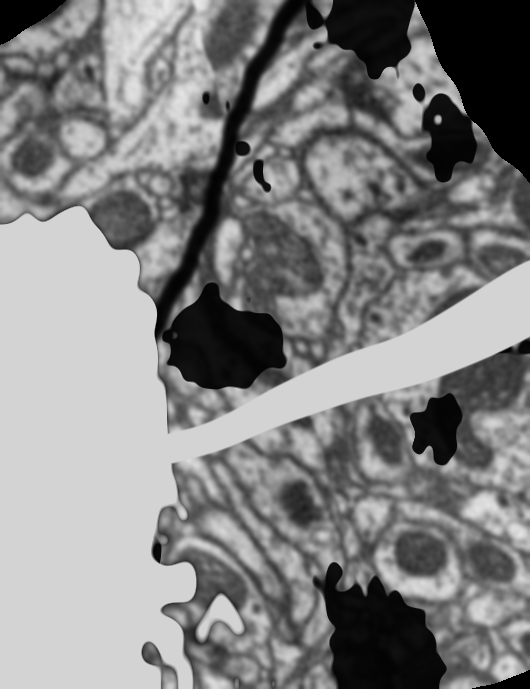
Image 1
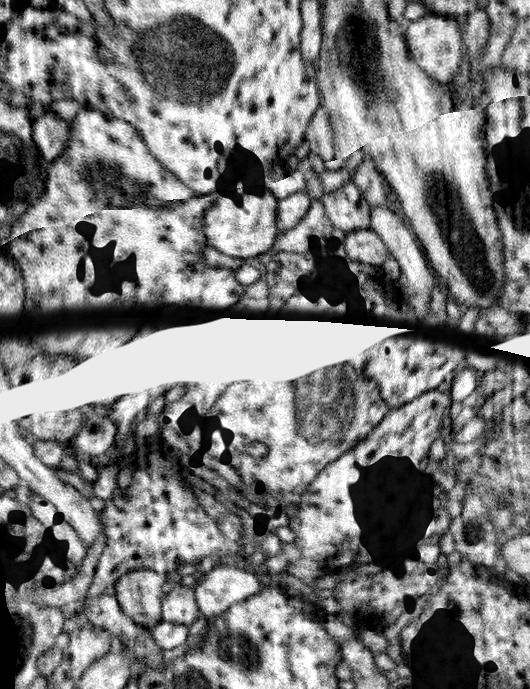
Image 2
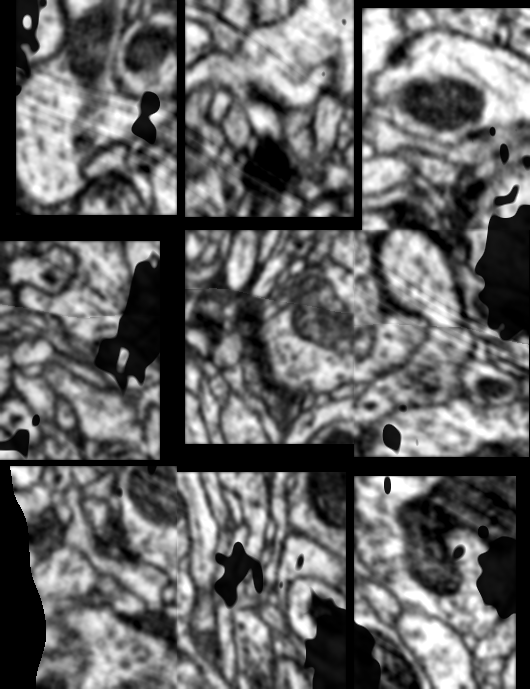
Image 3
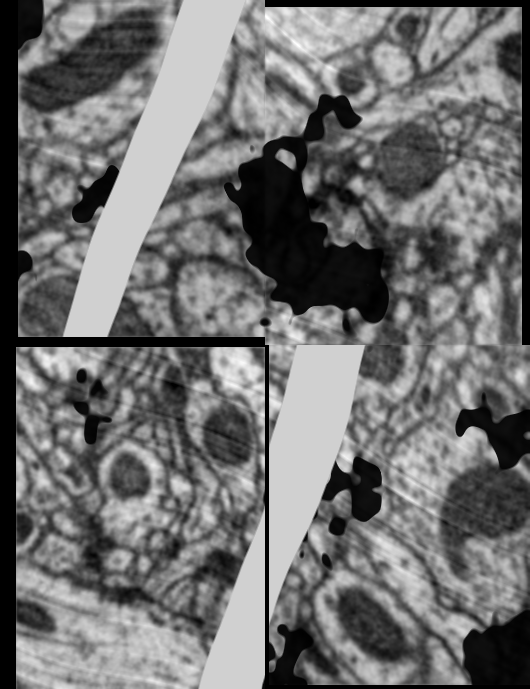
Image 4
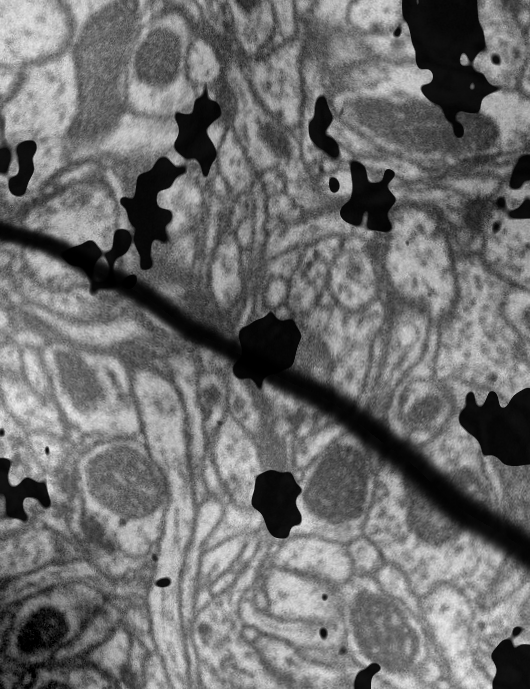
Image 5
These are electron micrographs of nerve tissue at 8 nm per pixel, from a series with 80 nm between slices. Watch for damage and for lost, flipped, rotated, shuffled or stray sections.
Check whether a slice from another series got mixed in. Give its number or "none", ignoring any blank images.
2

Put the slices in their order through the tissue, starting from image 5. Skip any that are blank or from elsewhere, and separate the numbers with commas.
5, 3, 1, 4

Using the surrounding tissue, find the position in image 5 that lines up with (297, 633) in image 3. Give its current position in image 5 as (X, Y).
(276, 623)

